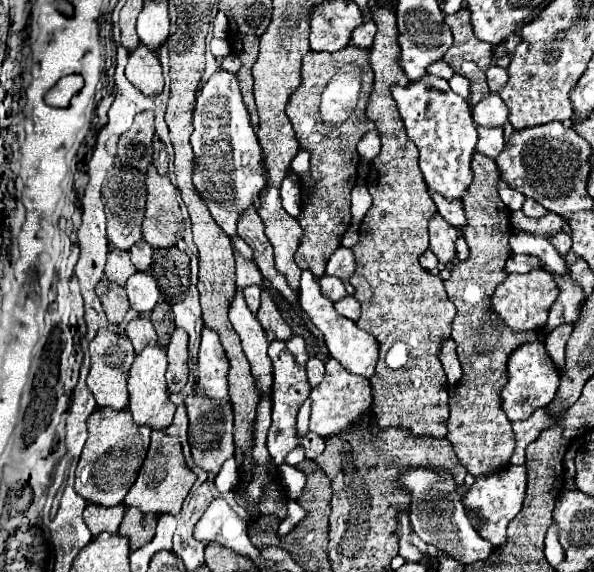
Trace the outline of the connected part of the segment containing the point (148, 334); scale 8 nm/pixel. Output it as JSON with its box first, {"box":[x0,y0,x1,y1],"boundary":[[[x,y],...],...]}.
{"box":[126,315,156,355],"boundary":[[[140,315],[136,319],[132,319],[126,327],[126,335],[136,351],[136,355],[140,355],[140,351],[148,345],[156,345],[156,331],[152,321],[148,319],[148,315]]]}

